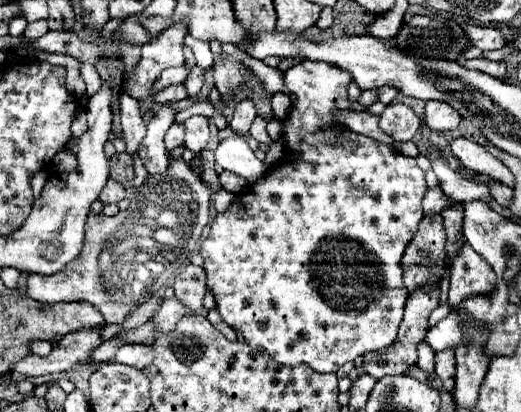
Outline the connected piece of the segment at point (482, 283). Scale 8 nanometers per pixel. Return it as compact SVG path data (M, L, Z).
M463 236L463 242L461 242L461 248L459 252L455 254L455 258L451 260L451 288L449 288L449 306L457 308L459 302L467 296L473 296L473 294L489 294L495 286L495 272L493 268L469 246L469 242L465 242L465 236Z

